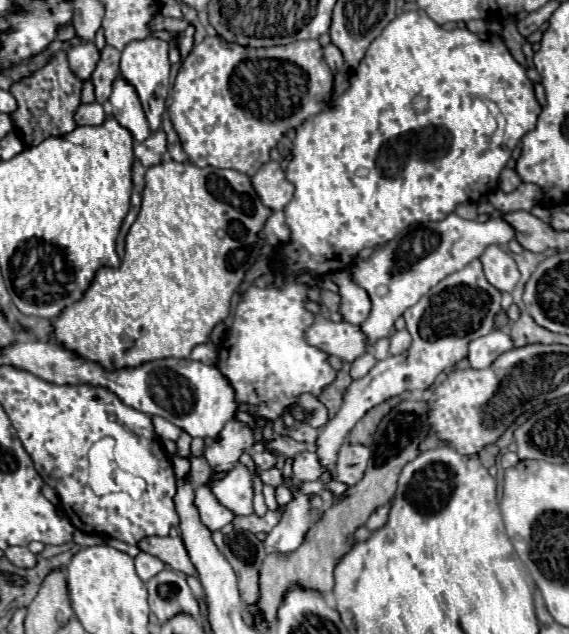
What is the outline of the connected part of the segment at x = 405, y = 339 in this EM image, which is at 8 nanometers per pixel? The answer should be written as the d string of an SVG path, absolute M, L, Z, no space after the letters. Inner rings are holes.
M399 330L391 336L391 354L403 354L411 344L411 334L407 330Z

